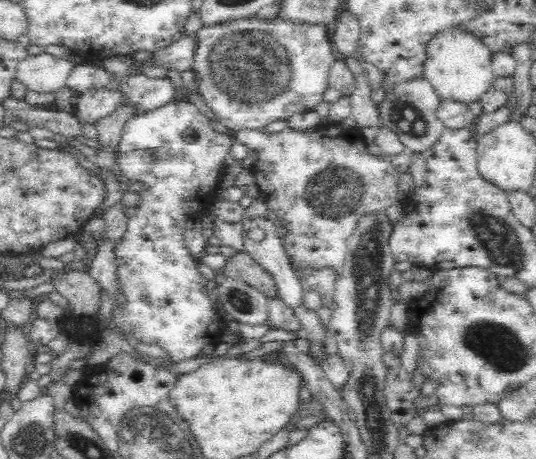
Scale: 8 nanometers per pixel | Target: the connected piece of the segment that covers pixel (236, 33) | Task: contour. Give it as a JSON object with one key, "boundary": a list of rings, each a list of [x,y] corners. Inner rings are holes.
{"boundary":[[[250,17],[244,19],[232,19],[224,23],[206,27],[205,25],[196,31],[198,36],[198,49],[196,49],[196,57],[190,70],[196,77],[198,85],[198,93],[202,95],[202,99],[206,105],[210,107],[218,121],[228,128],[231,133],[236,133],[241,130],[262,130],[270,123],[280,121],[280,119],[289,119],[297,114],[310,112],[320,101],[322,101],[324,90],[329,86],[329,73],[334,65],[336,56],[332,53],[331,31],[328,31],[326,25],[310,24],[310,22],[297,22],[288,20],[288,18],[271,17],[270,19]]]}

